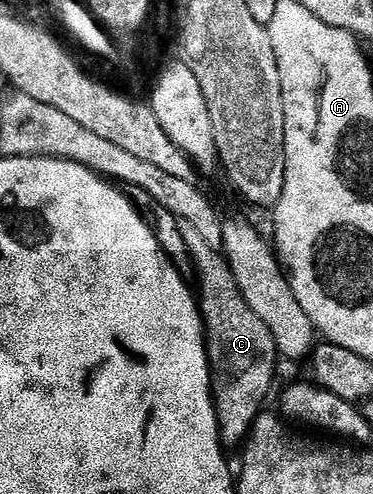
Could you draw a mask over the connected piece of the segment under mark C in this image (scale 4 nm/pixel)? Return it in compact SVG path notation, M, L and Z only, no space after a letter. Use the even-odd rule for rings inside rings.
M179 220L178 228L195 266L194 281L199 281L197 301L211 365L211 396L215 400L219 440L224 447L239 448L251 433L251 426L264 409L263 401L270 396L271 385L275 382L277 351L273 332L269 332L257 312L245 304L245 296L241 296L241 288L237 288L237 276L233 276L233 268L229 268L223 251L209 248L209 243L192 223Z

